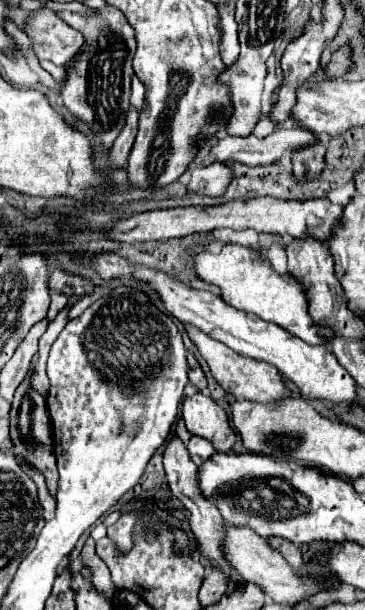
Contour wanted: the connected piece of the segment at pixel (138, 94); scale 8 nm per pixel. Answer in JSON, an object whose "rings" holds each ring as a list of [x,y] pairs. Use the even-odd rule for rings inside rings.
{"rings":[[[132,76],[132,104],[138,108],[138,110],[142,110],[142,102],[144,102],[144,94],[146,94],[146,90],[144,90],[144,86],[140,84],[140,80],[136,78],[136,76]]]}

